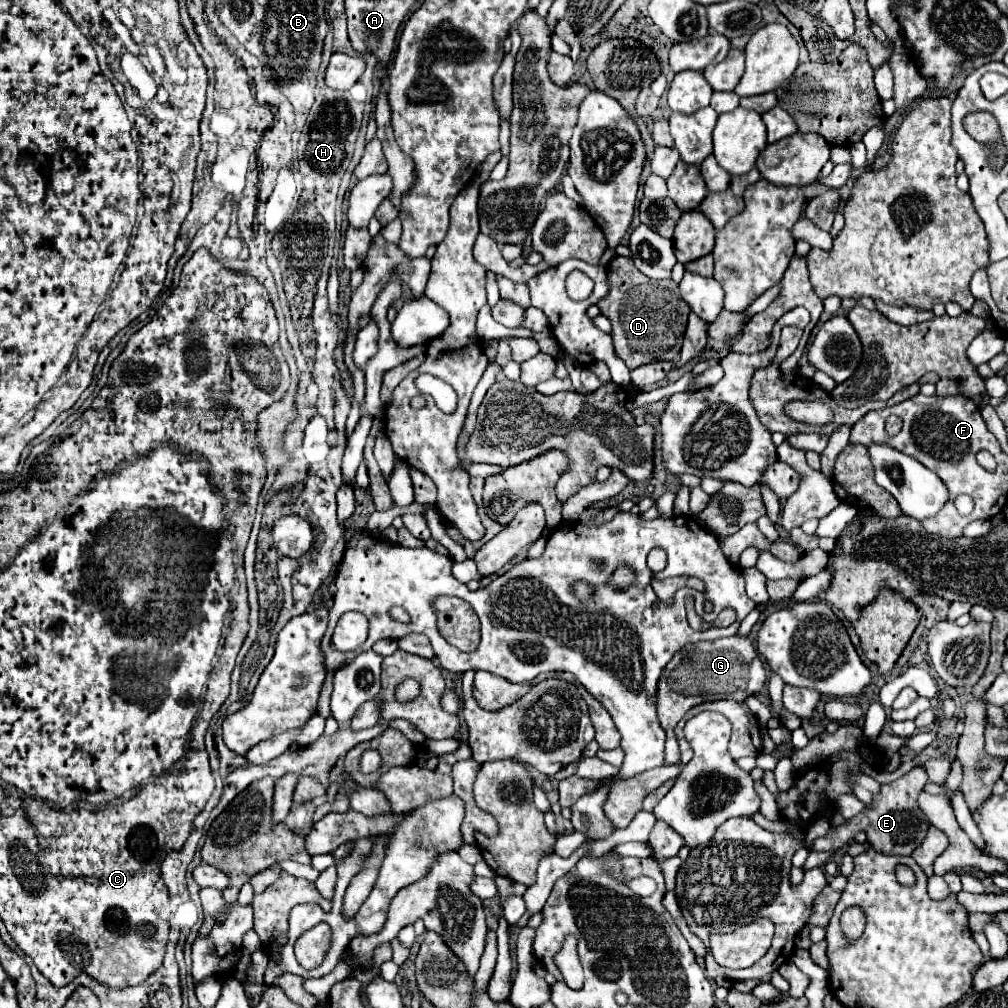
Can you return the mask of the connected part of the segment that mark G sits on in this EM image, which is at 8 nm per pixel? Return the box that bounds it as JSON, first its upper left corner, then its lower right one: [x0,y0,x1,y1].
[657,638,765,764]

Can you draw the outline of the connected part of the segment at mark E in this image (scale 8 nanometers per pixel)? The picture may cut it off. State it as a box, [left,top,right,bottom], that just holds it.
[811,768,929,856]

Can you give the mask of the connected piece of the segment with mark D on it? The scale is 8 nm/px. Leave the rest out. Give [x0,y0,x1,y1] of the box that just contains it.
[597,256,689,368]

